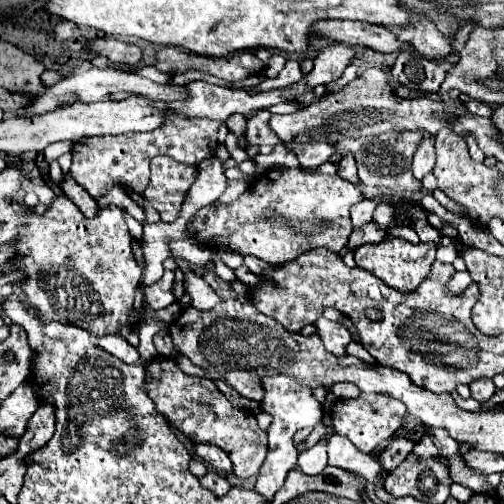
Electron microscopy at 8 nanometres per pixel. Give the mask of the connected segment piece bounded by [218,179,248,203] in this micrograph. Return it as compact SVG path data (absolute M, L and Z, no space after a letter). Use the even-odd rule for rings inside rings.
M228 179L228 187L226 187L224 195L222 195L218 201L220 201L220 203L230 203L230 201L238 199L246 189L248 189L248 183L246 183L244 179L238 179L238 181L230 181L230 179Z

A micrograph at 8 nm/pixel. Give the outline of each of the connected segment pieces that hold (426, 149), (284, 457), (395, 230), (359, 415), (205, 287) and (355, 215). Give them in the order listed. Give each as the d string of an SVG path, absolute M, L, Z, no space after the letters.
M434 135L424 137L422 139L422 147L416 149L414 153L414 161L412 161L412 171L418 179L422 179L426 173L430 173L434 169L434 161L436 161L436 149L434 149Z
M272 375L264 377L264 399L260 401L260 409L272 415L272 423L268 427L268 455L260 467L256 491L266 495L266 501L274 497L274 493L284 485L288 471L296 465L296 449L294 449L294 433L304 427L314 427L320 421L320 403L312 397L312 389L298 385L296 379L288 375Z
M404 225L392 227L392 229L388 231L388 237L402 237L402 239L406 239L406 241L410 241L410 243L420 243L416 231L414 231L412 227L404 227Z
M360 393L356 399L338 399L332 407L334 431L338 435L346 435L360 451L372 453L376 447L374 443L382 443L396 433L396 423L400 421L404 411L406 407L402 405L402 401L378 393Z
M176 259L178 267L184 271L184 279L188 281L188 293L192 297L192 307L200 311L209 311L217 304L219 296L217 293L200 277L190 269L190 263L186 259Z
M378 197L378 199L364 199L364 201L360 201L358 205L354 205L354 209L350 211L352 223L354 223L354 225L364 225L364 223L368 223L368 221L372 219L372 211L374 211L376 203L380 203L380 201L382 201L380 197Z

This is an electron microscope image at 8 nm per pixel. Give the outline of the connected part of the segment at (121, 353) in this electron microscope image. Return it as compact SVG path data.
M106 335L96 339L96 345L100 345L100 349L106 349L106 353L118 357L124 363L136 363L140 359L136 347L132 347L124 337L120 335Z

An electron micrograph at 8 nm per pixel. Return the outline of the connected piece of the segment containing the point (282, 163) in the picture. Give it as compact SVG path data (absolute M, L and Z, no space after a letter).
M276 145L270 155L256 155L254 163L258 167L258 173L266 169L276 169L276 167L298 167L296 153L290 151L286 145Z

